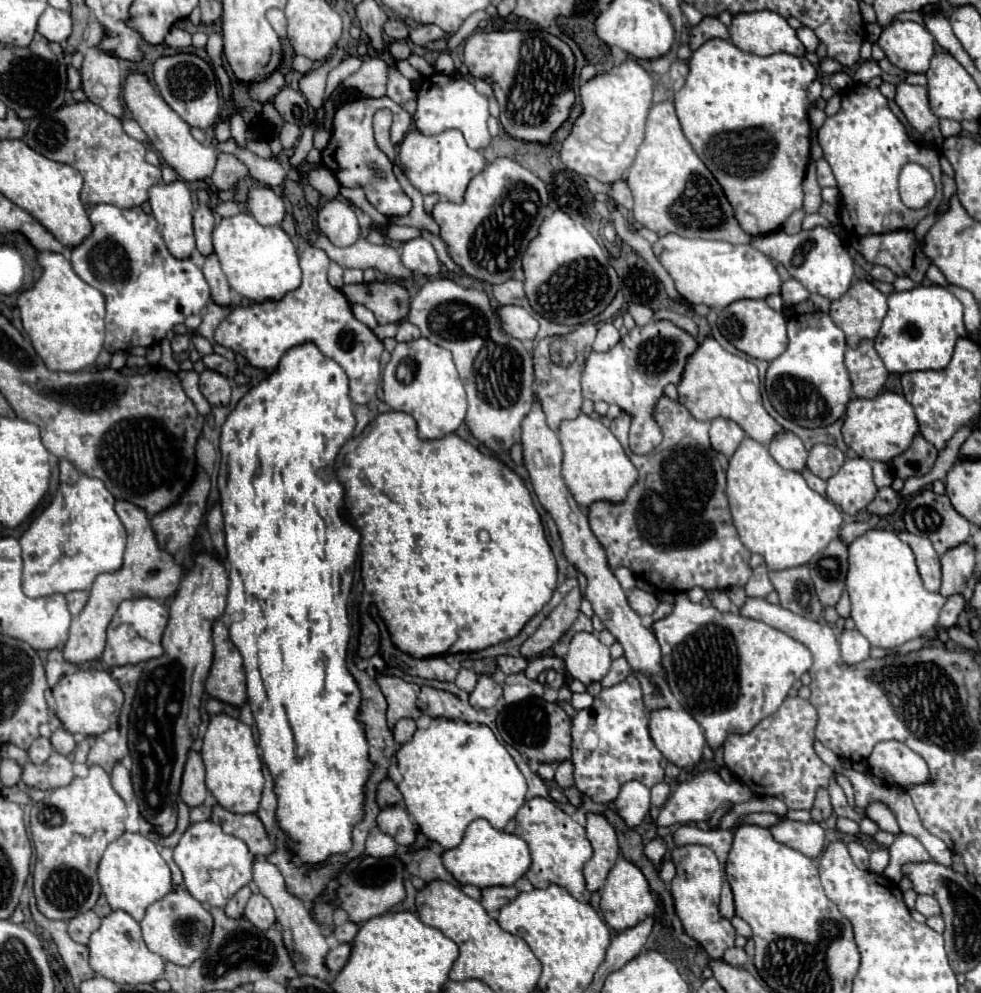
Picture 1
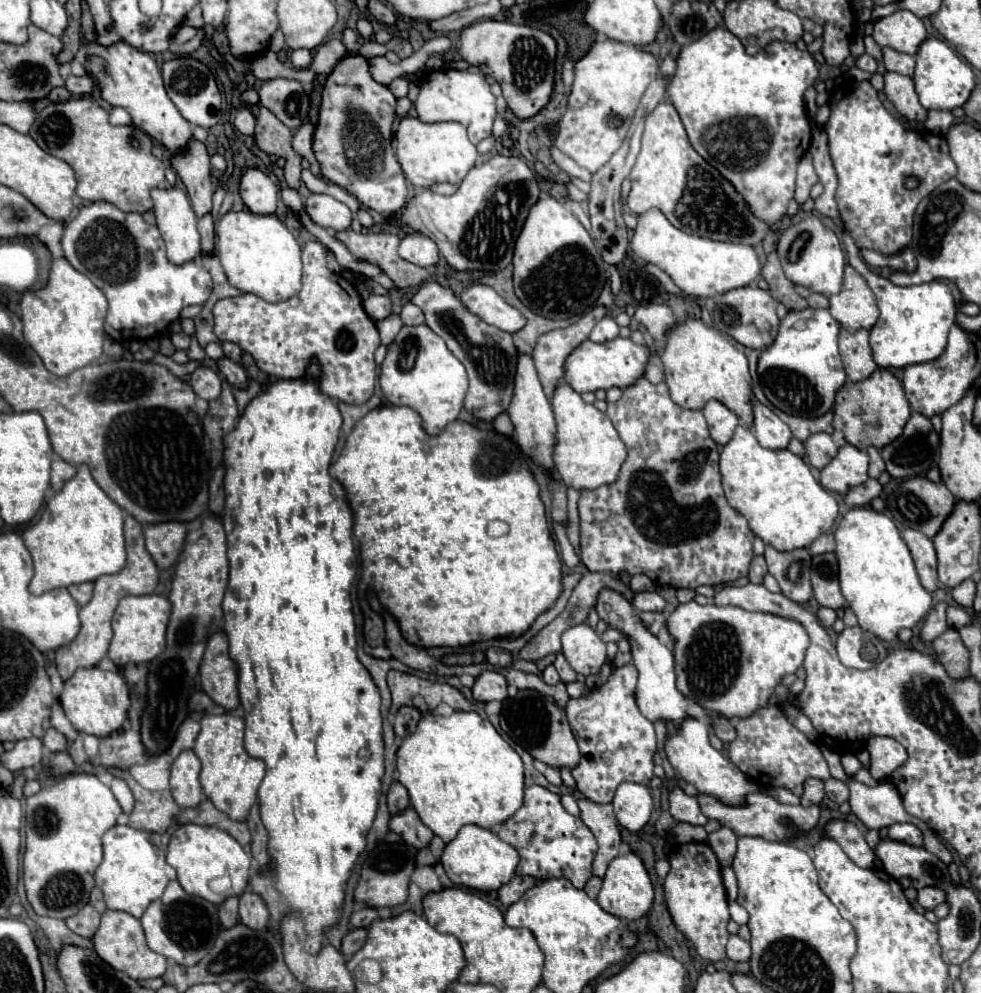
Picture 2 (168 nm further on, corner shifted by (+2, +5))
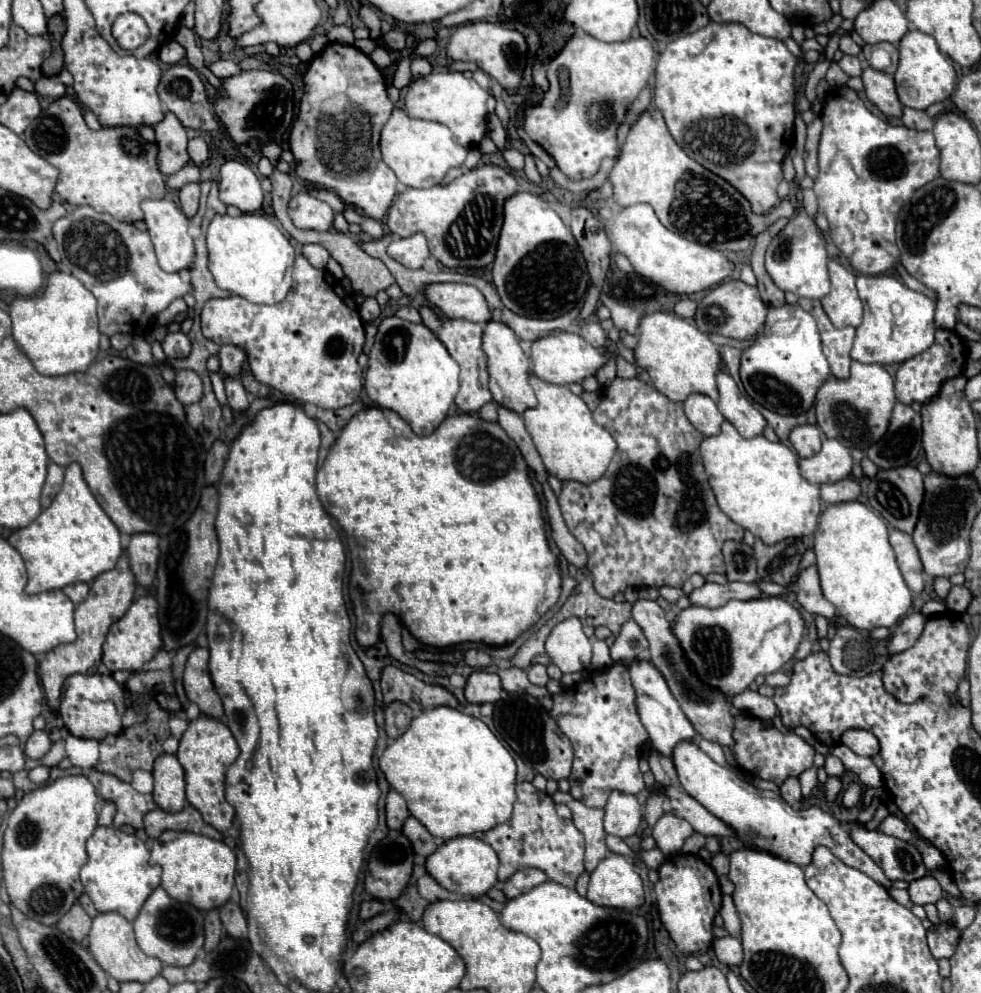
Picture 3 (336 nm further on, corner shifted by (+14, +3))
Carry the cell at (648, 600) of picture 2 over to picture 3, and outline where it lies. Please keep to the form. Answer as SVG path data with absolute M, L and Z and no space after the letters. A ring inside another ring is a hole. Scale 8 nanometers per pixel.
M638 599L632 605L632 619L640 625L640 629L644 631L648 643L650 643L650 653L652 653L652 663L658 667L658 671L666 677L666 683L674 695L674 699L680 703L682 711L686 713L688 721L692 723L692 727L708 741L716 741L720 745L732 747L734 739L732 739L732 725L734 725L734 715L732 715L732 703L730 699L716 691L716 689L708 689L702 681L698 681L698 677L690 671L688 663L684 661L684 653L680 649L680 643L676 641L674 633L672 633L672 625L670 621L666 621L662 607L656 601L650 599Z

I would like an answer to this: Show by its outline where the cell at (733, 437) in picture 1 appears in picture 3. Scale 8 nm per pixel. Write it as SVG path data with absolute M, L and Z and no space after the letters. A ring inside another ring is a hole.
M692 393L684 401L684 411L686 411L686 417L690 419L690 423L704 437L712 437L712 435L720 433L720 425L724 421L724 417L710 397L700 395L700 393Z

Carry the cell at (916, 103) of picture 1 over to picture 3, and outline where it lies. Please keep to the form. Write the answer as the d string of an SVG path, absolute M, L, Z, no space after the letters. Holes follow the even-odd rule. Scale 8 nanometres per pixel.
M866 67L862 73L866 97L888 117L902 117L902 103L894 89L894 75Z

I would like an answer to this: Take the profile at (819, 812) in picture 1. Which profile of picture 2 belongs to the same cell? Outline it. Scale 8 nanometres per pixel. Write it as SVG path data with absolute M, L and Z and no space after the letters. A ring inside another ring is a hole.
M806 779L804 783L804 793L800 795L800 803L804 807L810 807L810 805L820 805L822 799L824 799L824 783L820 779Z

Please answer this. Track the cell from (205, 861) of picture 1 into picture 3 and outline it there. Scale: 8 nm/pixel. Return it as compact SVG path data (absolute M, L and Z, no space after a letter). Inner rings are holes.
M164 831L154 839L150 863L162 867L162 887L176 901L188 901L200 911L208 911L230 899L236 873L236 855L222 841L196 833Z

